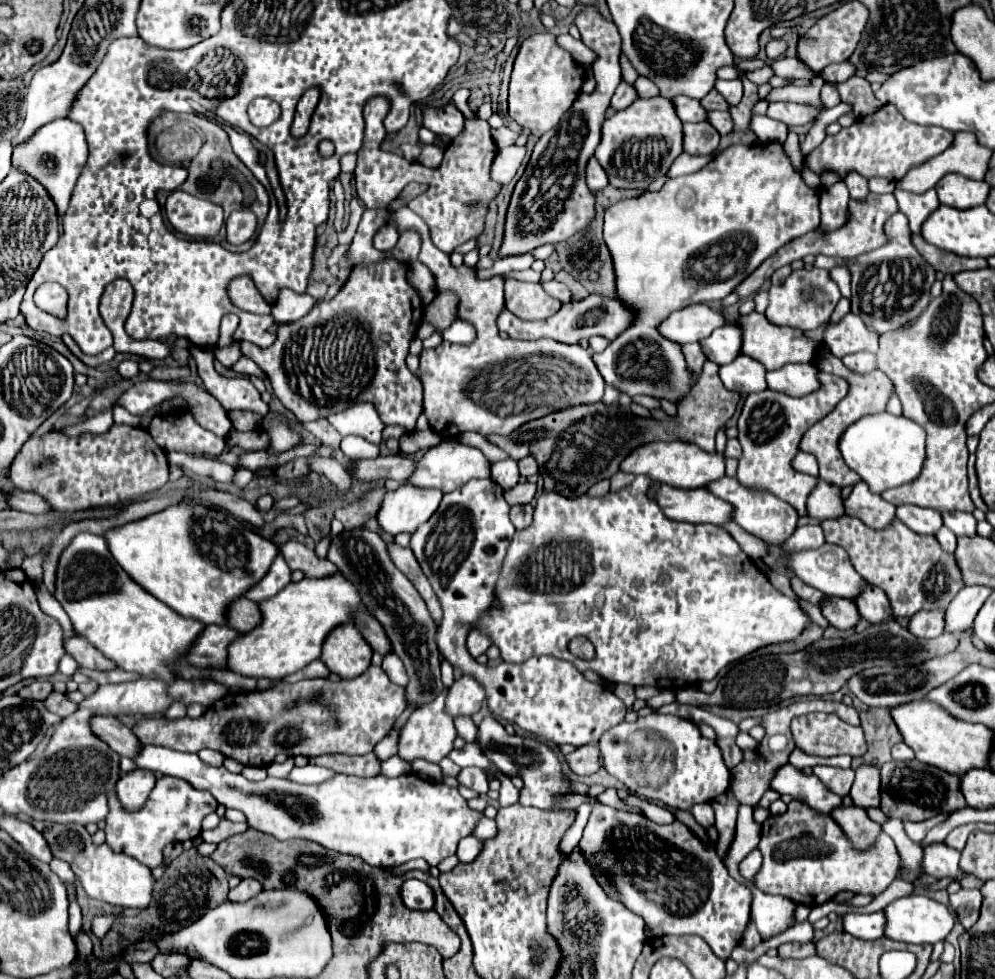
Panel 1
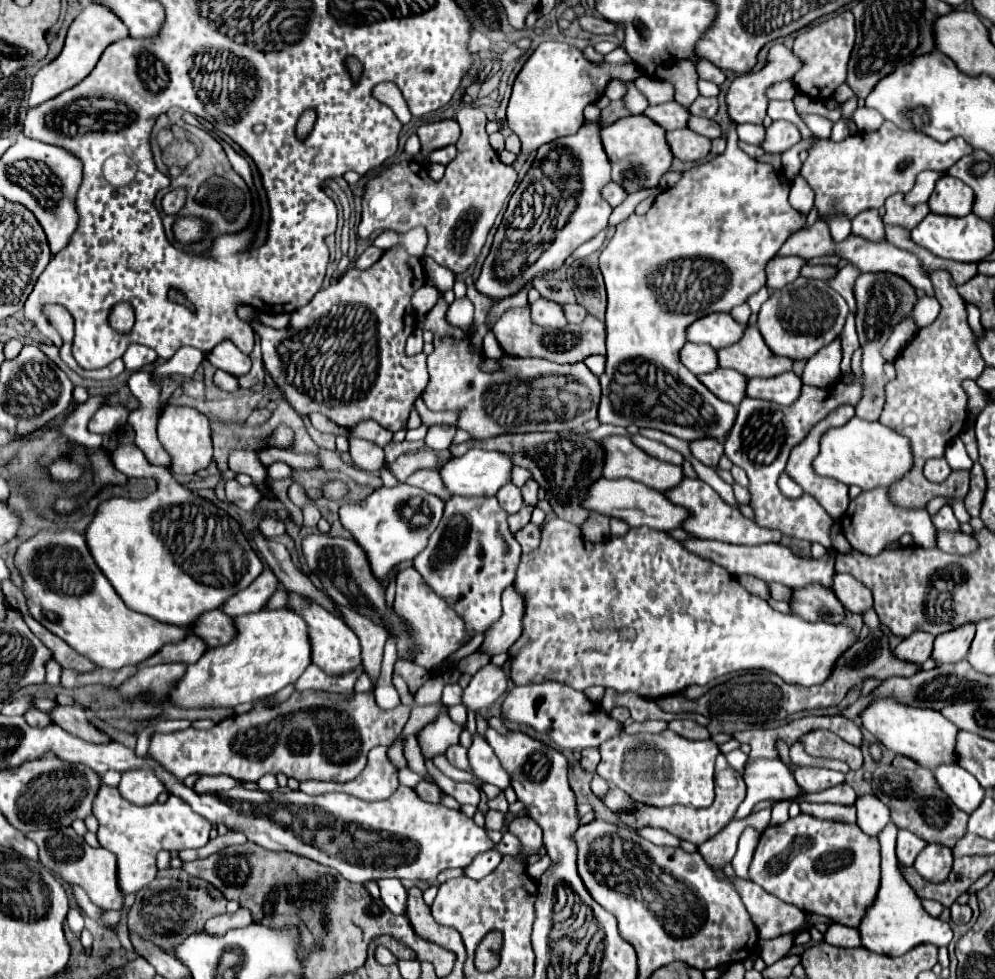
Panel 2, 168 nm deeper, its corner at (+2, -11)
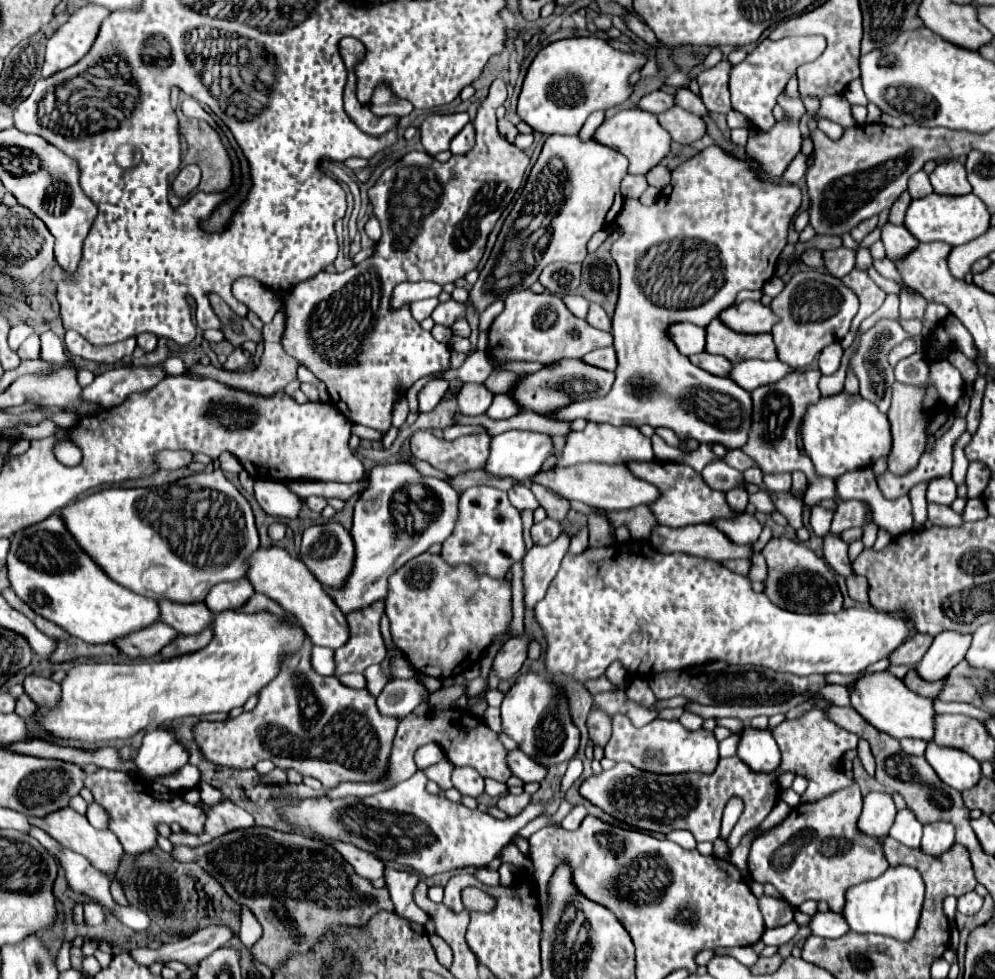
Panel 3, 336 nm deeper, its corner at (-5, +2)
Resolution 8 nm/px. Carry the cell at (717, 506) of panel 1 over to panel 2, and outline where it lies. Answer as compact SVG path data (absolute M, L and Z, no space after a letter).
M600 477L598 481L594 481L594 485L590 485L590 491L582 499L582 507L586 511L596 511L596 513L606 515L610 519L622 519L630 527L650 527L650 529L656 529L656 531L676 529L676 527L682 525L682 519L688 517L684 507L678 507L678 505L670 503L656 489L650 489L650 487L646 487L638 481L630 481L630 479Z

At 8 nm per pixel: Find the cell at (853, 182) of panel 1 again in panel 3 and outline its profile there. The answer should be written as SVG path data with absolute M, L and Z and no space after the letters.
M885 222L881 226L881 240L885 244L889 258L903 256L905 252L911 252L919 244L905 226L895 226L891 222Z

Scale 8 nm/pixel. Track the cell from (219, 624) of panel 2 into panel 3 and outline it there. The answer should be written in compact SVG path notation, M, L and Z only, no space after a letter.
M169 600L159 602L161 620L177 628L179 634L199 634L213 622L213 612L205 602L197 604L173 604Z

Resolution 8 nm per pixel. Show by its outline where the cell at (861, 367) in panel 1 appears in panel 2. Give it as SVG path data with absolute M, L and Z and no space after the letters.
M854 353L852 359L852 371L856 375L856 381L846 385L838 381L832 387L820 389L804 385L798 401L792 405L778 405L774 401L762 401L762 399L750 399L746 397L738 407L738 417L732 427L732 433L724 441L724 455L738 467L742 467L750 479L750 493L752 493L752 509L756 513L756 523L766 529L776 529L788 537L796 539L808 539L818 541L824 547L830 547L830 525L834 523L832 517L824 511L824 507L810 495L804 495L800 499L788 499L778 489L778 477L782 475L786 467L786 459L790 455L790 449L798 445L806 437L812 425L816 425L820 419L824 419L830 411L834 411L842 403L856 405L862 395L862 383L860 383L860 353Z

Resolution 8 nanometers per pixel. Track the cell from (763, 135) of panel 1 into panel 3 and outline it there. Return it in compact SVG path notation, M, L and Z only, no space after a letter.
M731 110L727 114L727 124L729 124L729 128L747 128L747 130L753 128L753 124L749 124L749 120L745 116L741 116L739 112L735 112L735 110Z

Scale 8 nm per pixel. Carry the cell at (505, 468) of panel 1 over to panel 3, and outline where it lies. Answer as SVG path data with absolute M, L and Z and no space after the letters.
M517 484L517 486L513 486L509 490L509 500L511 500L511 504L517 510L525 510L525 508L535 510L539 506L537 500L535 500L535 496L533 496L533 492L527 486L523 486L523 484Z

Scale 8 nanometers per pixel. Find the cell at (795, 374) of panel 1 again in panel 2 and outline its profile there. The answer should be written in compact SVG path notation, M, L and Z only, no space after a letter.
M788 371L778 377L770 377L770 379L766 379L766 377L748 379L746 397L766 399L766 401L774 401L780 405L790 405L792 401L798 399L800 387L802 387L800 377L794 375L792 371Z

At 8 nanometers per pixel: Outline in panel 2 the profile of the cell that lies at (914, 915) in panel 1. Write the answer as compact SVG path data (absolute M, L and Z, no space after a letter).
M888 823L884 827L884 831L878 835L878 841L882 845L882 881L880 881L880 889L876 893L874 903L866 909L866 913L858 925L858 931L862 937L862 947L866 947L874 953L880 953L880 955L888 955L888 957L900 957L922 943L946 947L952 941L952 929L948 923L934 919L924 911L920 897L914 893L914 889L902 877L902 873L898 869L898 859L894 853L896 833L898 833L898 827L894 823Z

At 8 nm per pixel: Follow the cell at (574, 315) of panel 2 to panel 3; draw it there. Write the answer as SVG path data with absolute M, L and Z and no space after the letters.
M589 304L589 312L587 312L587 322L595 328L601 330L611 330L611 318L607 318L605 310L599 304Z

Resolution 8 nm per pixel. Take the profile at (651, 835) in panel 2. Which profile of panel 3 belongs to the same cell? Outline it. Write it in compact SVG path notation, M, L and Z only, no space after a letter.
M673 830L673 832L669 832L669 834L665 834L665 838L667 840L671 840L671 842L677 842L677 844L681 844L683 848L695 848L697 846L697 842L695 842L695 838L693 838L693 834L689 832L689 830Z

